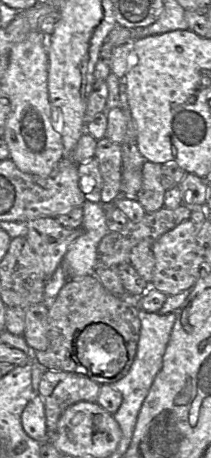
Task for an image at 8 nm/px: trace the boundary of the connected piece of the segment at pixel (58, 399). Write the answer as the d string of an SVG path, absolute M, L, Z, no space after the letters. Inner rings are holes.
M44 369L38 392L44 402L48 441L62 413L80 401L97 402L100 388L84 375Z

